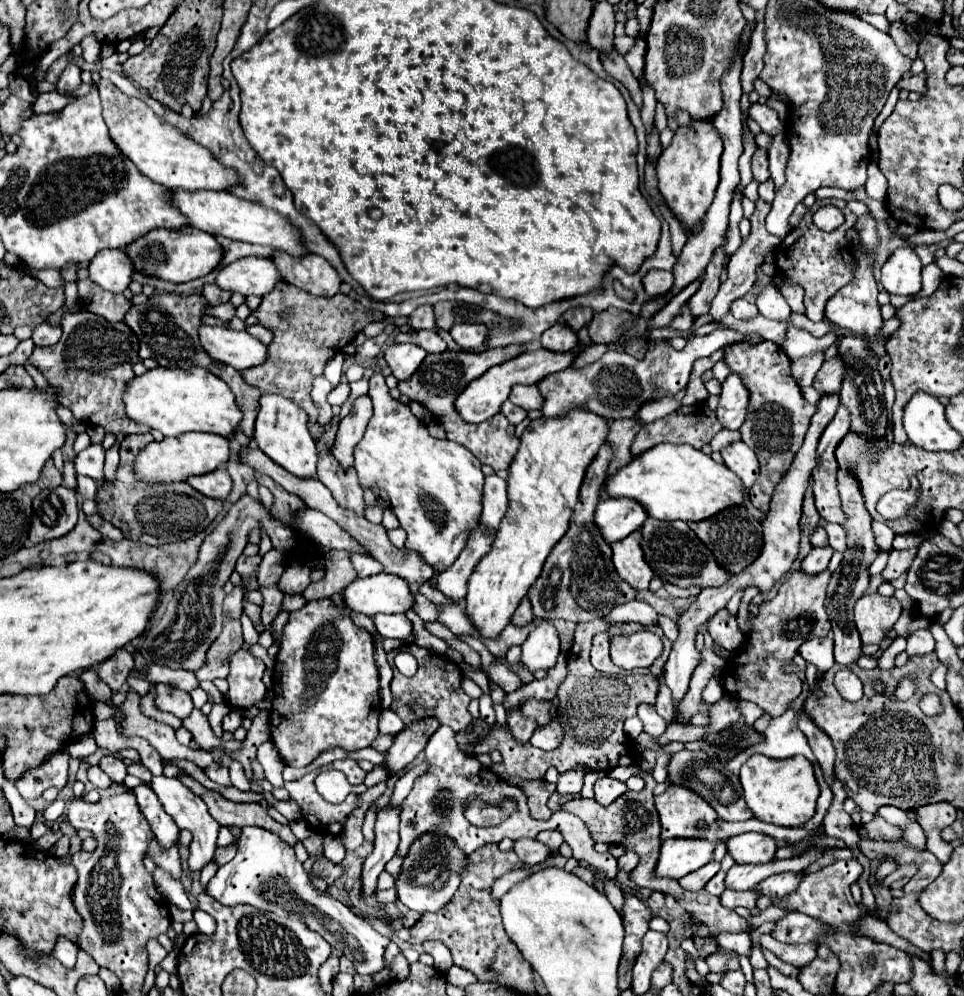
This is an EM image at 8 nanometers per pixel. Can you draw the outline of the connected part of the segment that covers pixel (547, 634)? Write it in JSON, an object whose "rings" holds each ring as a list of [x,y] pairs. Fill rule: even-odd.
{"rings":[[[542,620],[526,638],[522,644],[522,664],[534,672],[534,670],[548,670],[556,664],[556,658],[560,654],[560,636],[552,622]]]}

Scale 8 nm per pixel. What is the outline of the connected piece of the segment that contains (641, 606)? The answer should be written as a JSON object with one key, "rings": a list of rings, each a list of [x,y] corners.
{"rings":[[[637,599],[617,606],[605,618],[613,622],[637,622],[644,626],[658,622],[657,612],[647,603]]]}

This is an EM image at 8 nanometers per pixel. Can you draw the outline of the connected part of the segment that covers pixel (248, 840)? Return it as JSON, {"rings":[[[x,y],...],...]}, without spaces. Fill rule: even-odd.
{"rings":[[[246,826],[242,830],[236,856],[218,868],[216,876],[206,886],[206,894],[224,906],[250,904],[282,918],[300,918],[310,930],[316,930],[328,944],[352,960],[358,974],[372,974],[384,966],[382,956],[390,940],[328,892],[318,890],[302,862],[296,858],[294,848],[264,828]]]}

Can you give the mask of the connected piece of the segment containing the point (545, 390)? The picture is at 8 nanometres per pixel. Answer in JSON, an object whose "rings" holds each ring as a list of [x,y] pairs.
{"rings":[[[718,328],[712,334],[706,336],[696,336],[686,342],[686,348],[676,352],[668,342],[658,342],[654,350],[648,350],[642,360],[626,354],[626,352],[606,352],[600,360],[582,366],[582,368],[566,368],[562,372],[550,374],[542,378],[536,386],[544,398],[542,414],[546,418],[550,416],[562,416],[566,414],[572,406],[586,406],[588,410],[608,418],[608,420],[618,420],[618,418],[630,418],[640,410],[642,404],[646,404],[654,392],[660,392],[662,396],[672,396],[678,390],[684,390],[688,384],[688,376],[692,372],[692,362],[700,356],[710,356],[714,350],[720,346],[728,346],[732,342],[742,342],[744,336],[740,332],[728,330],[728,328]]]}

